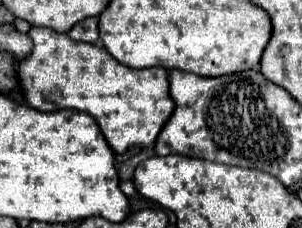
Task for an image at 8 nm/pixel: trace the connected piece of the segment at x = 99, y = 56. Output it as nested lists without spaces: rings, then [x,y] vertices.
[[[31,28],[27,36],[33,40],[31,54],[19,62],[19,84],[23,86],[23,96],[27,104],[41,112],[53,112],[61,108],[75,108],[87,112],[99,124],[105,140],[113,152],[123,154],[131,146],[149,146],[155,142],[157,134],[169,120],[173,112],[173,100],[169,96],[169,78],[165,68],[129,68],[117,62],[103,46],[75,42],[67,34],[55,30]]]

